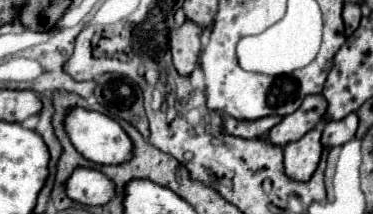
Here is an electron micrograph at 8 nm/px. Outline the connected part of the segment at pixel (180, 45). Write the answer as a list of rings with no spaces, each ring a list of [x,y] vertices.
[[[185,20],[185,24],[179,26],[171,36],[171,54],[177,72],[189,76],[197,66],[199,52],[201,52],[201,26],[197,26],[191,20]]]

